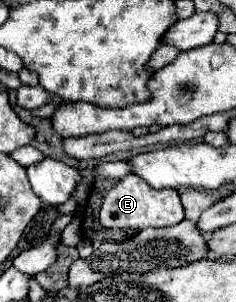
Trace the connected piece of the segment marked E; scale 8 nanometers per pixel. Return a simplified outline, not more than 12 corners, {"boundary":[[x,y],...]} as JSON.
{"boundary":[[128,174],[104,196],[104,228],[182,222],[176,190]]}

